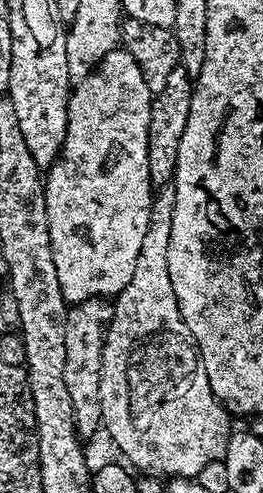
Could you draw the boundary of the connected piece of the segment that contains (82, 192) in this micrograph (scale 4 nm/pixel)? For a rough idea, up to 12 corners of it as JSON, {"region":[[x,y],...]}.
{"region":[[125,48],[48,168],[67,303],[113,299],[150,223],[152,95]]}

